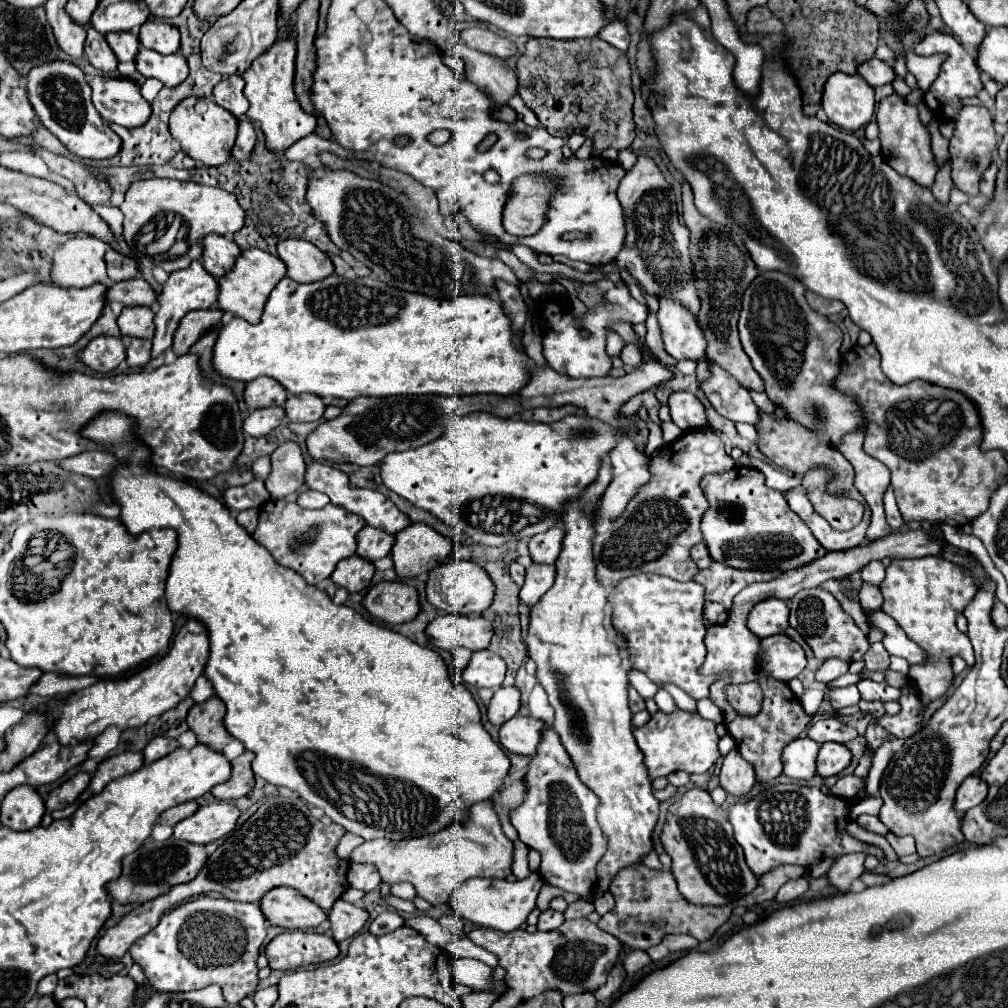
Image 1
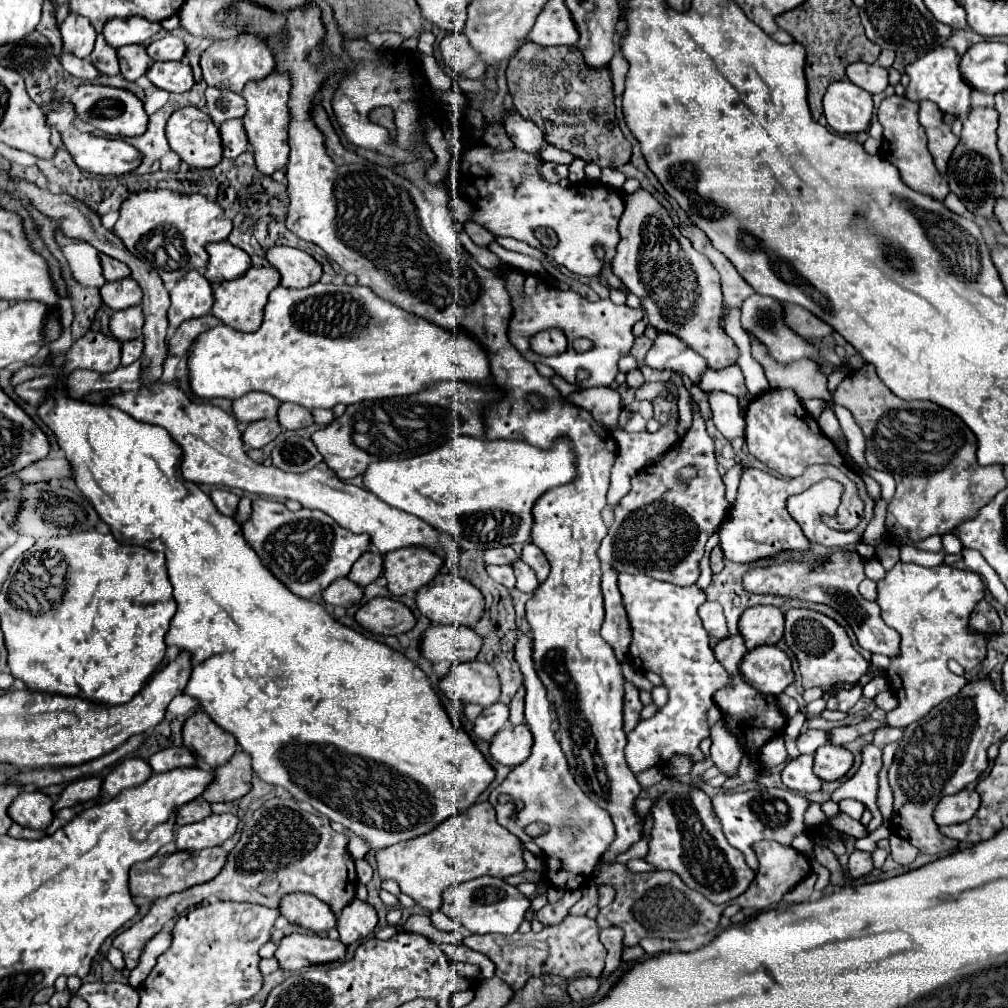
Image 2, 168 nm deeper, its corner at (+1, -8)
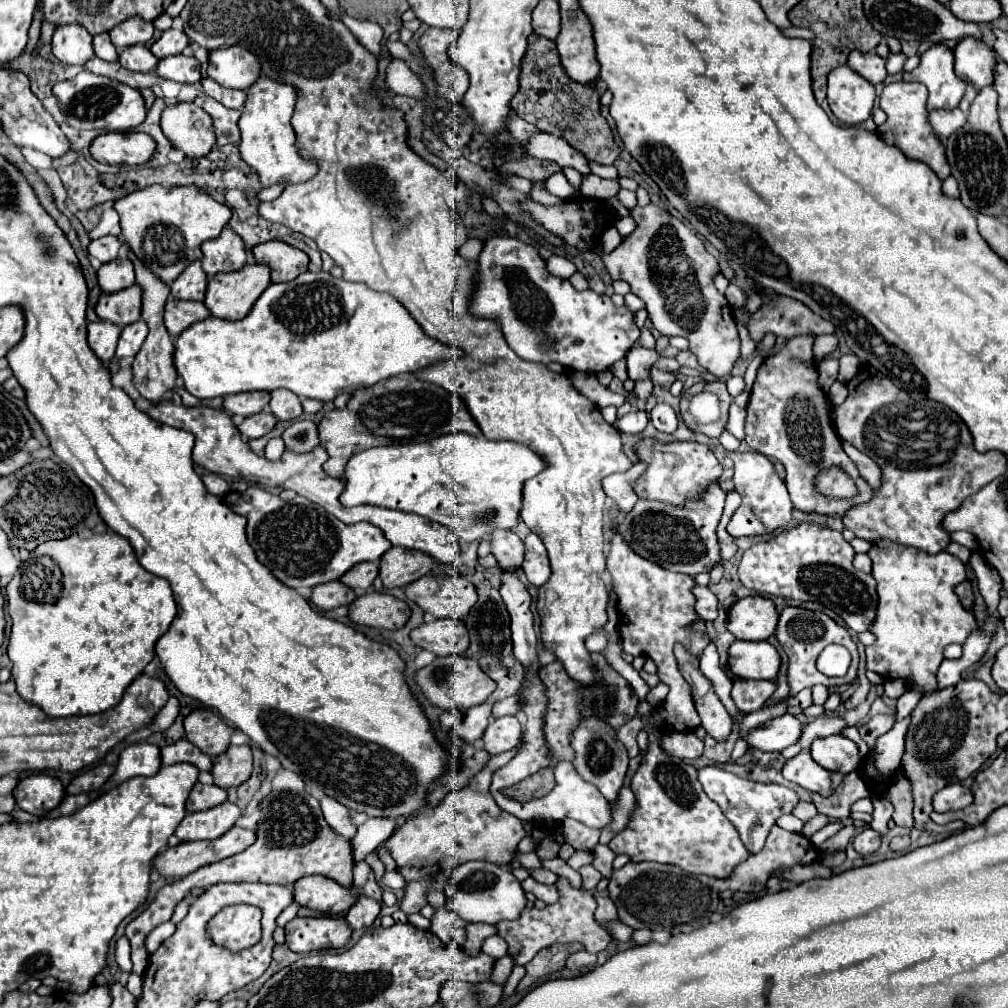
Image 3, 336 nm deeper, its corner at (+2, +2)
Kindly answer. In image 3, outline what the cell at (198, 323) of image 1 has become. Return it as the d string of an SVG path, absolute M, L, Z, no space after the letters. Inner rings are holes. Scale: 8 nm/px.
M171 298L165 304L165 328L175 338L179 336L187 326L205 320L209 316L209 310L203 302L191 302L191 300L177 300Z

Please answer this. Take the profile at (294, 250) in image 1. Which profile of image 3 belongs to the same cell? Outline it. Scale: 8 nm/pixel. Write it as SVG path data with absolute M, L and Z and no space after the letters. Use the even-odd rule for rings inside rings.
M263 242L253 250L255 262L265 264L271 270L271 282L289 282L307 270L309 258L305 252L285 242Z

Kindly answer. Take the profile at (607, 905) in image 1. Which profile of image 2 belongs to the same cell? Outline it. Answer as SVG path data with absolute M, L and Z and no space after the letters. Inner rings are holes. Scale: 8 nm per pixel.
M600 886L598 888L598 908L606 908L614 902L614 888L612 886Z

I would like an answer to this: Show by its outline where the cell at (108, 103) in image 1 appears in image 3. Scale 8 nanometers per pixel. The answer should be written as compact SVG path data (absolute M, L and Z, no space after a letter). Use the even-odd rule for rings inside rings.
M89 70L79 72L73 80L57 82L53 94L59 100L65 122L75 130L131 130L139 126L147 114L143 96L135 88L105 76L95 76Z

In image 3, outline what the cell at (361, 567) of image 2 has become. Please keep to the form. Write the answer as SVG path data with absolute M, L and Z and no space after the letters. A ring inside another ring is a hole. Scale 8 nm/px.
M361 562L361 564L353 566L349 572L345 572L341 582L345 586L353 588L357 594L363 594L363 592L367 592L371 588L377 572L379 572L377 562Z

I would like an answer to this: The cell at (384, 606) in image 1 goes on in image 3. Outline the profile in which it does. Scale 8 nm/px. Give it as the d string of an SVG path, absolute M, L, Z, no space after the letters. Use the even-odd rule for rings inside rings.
M367 592L349 604L349 620L369 628L397 630L407 624L409 614L409 606L403 600L385 592Z

